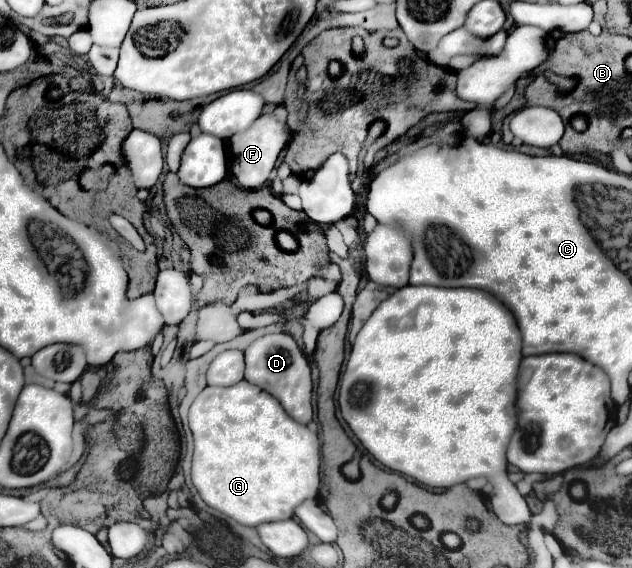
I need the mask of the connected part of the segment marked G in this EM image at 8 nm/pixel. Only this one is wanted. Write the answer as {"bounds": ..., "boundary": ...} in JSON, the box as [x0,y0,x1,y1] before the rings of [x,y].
{"bounds":[189,381,321,527],"boundary":[[[241,381],[237,385],[231,385],[231,387],[205,387],[199,397],[195,399],[195,403],[191,405],[189,409],[189,427],[193,431],[193,437],[195,437],[195,453],[193,453],[193,473],[191,473],[191,479],[193,479],[193,485],[197,487],[199,495],[203,497],[203,501],[233,517],[235,521],[243,523],[243,525],[249,525],[249,527],[257,527],[261,523],[269,523],[269,521],[283,521],[283,519],[293,519],[293,513],[295,509],[307,501],[307,499],[313,499],[319,495],[319,489],[321,489],[321,441],[319,441],[319,435],[315,429],[311,429],[309,425],[303,425],[303,423],[297,423],[295,419],[291,419],[287,415],[287,411],[283,409],[283,405],[273,397],[269,395],[267,391],[263,391],[261,387],[253,385],[253,383],[247,383],[247,381]]]}

